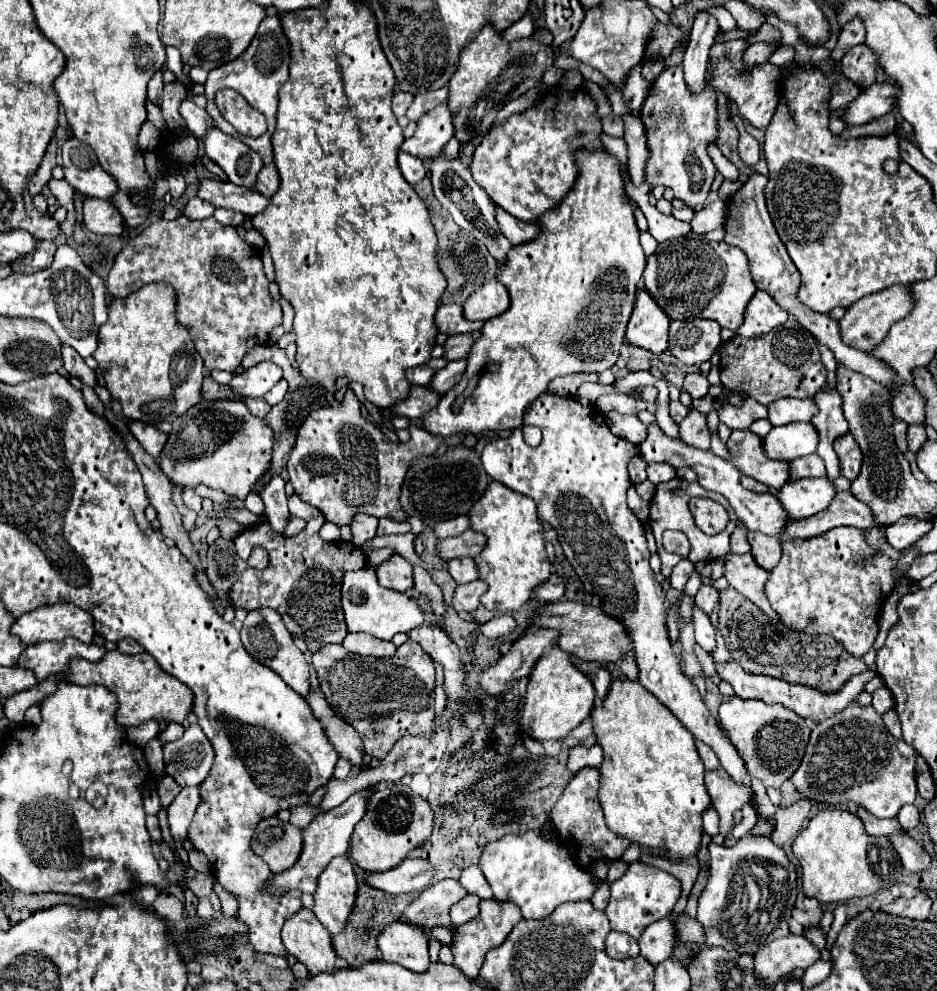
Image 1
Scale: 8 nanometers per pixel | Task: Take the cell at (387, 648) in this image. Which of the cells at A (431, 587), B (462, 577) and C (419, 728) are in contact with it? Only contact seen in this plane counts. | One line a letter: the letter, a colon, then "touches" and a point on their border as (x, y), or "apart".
A: apart
B: apart
C: touches (368, 655)

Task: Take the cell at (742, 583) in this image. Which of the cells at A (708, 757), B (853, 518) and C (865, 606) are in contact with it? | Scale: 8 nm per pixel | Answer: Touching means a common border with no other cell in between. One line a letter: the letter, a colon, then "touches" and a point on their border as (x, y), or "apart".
A: apart
B: apart
C: touches (768, 597)

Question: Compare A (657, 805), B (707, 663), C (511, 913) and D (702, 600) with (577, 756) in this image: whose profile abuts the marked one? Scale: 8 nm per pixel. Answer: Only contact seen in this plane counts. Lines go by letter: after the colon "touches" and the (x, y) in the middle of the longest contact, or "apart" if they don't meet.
A: touches (602, 752)
B: apart
C: apart
D: apart

